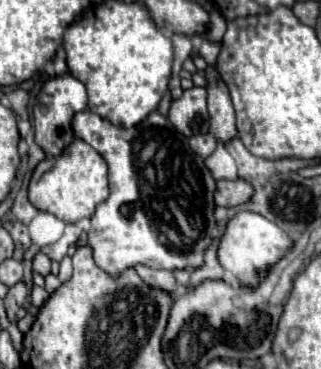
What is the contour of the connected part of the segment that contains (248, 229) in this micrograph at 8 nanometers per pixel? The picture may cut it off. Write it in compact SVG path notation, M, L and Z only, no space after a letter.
M242 210L234 214L234 218L226 224L226 230L218 246L218 260L228 272L234 274L234 278L240 284L256 284L256 280L264 278L264 274L260 274L258 270L266 270L270 264L280 260L280 256L284 256L292 242L294 240L290 240L290 236L276 224L272 224L268 218L256 212Z

